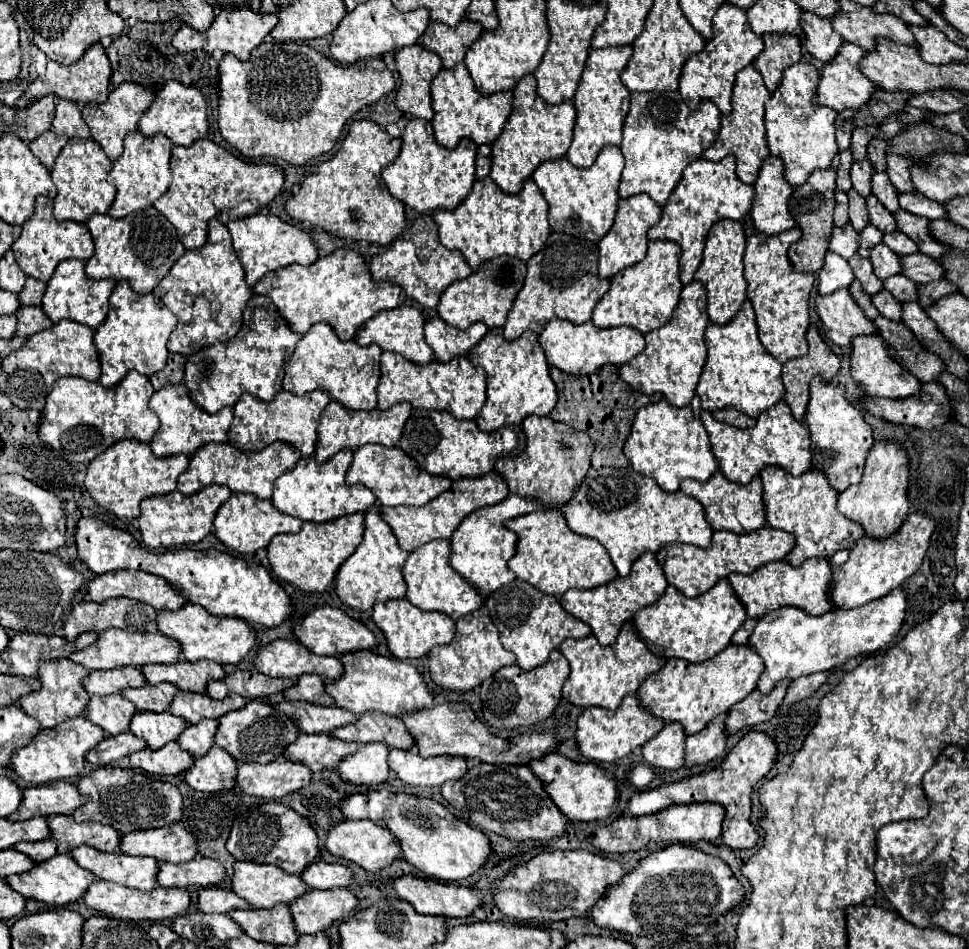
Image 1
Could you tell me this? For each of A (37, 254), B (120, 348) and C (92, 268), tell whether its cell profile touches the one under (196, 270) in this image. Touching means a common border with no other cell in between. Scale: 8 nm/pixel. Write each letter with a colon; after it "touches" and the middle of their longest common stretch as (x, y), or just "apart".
A: apart
B: touches (172, 313)
C: touches (169, 269)

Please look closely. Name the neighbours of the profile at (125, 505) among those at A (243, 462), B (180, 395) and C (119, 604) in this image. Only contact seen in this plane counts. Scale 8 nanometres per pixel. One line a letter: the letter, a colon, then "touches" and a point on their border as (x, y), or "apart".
A: touches (182, 472)
B: touches (167, 455)
C: apart

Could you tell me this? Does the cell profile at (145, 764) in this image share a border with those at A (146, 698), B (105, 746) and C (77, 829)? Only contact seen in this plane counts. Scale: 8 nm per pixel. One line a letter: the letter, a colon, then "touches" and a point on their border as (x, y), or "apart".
A: apart
B: touches (138, 751)
C: apart

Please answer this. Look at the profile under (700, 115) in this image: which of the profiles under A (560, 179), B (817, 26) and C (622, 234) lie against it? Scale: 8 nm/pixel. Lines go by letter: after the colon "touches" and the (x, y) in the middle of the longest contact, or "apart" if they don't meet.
A: touches (622, 171)
B: apart
C: touches (647, 194)

